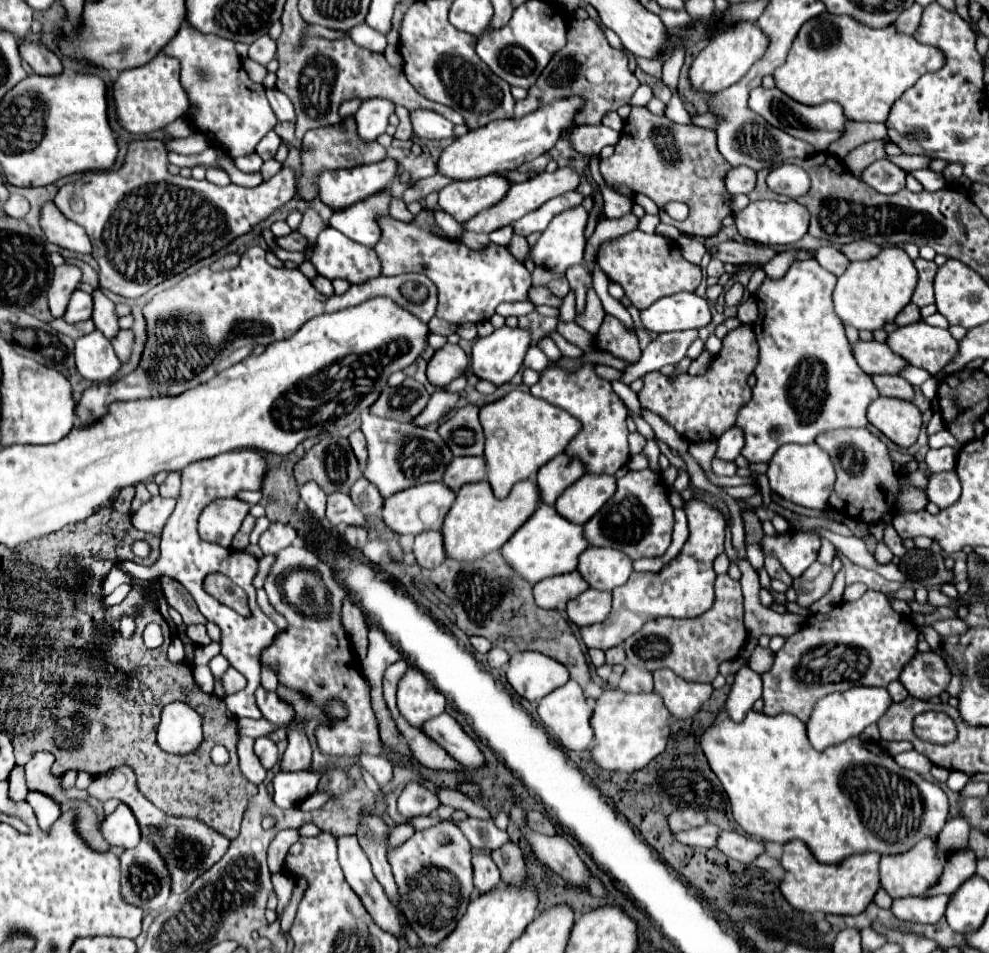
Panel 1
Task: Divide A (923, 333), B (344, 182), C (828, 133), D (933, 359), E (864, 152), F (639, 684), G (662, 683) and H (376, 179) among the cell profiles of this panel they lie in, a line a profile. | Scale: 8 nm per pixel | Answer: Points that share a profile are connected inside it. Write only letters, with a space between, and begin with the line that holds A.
A D
B H
C
E
F
G

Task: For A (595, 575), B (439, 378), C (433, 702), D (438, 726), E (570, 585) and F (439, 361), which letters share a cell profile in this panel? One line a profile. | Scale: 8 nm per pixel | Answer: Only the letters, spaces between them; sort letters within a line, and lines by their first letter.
A
B F
C
D
E

